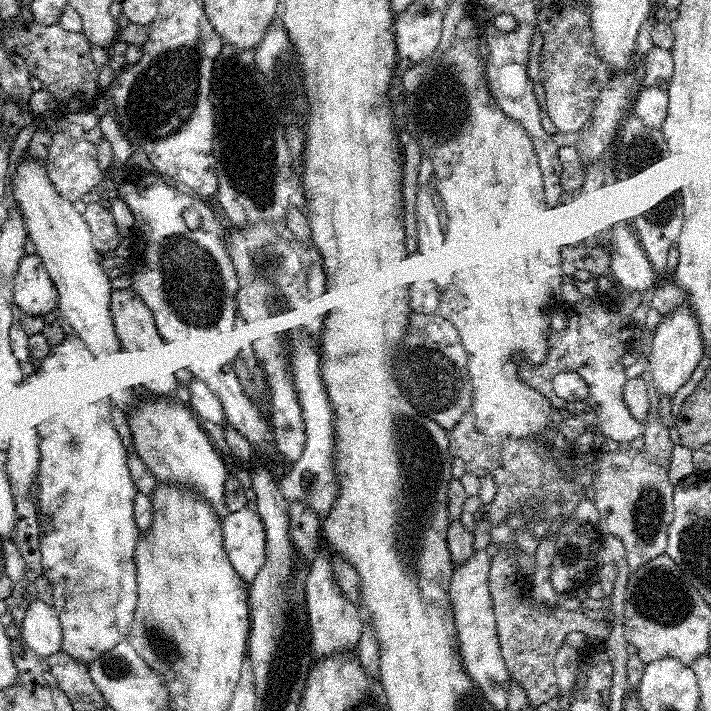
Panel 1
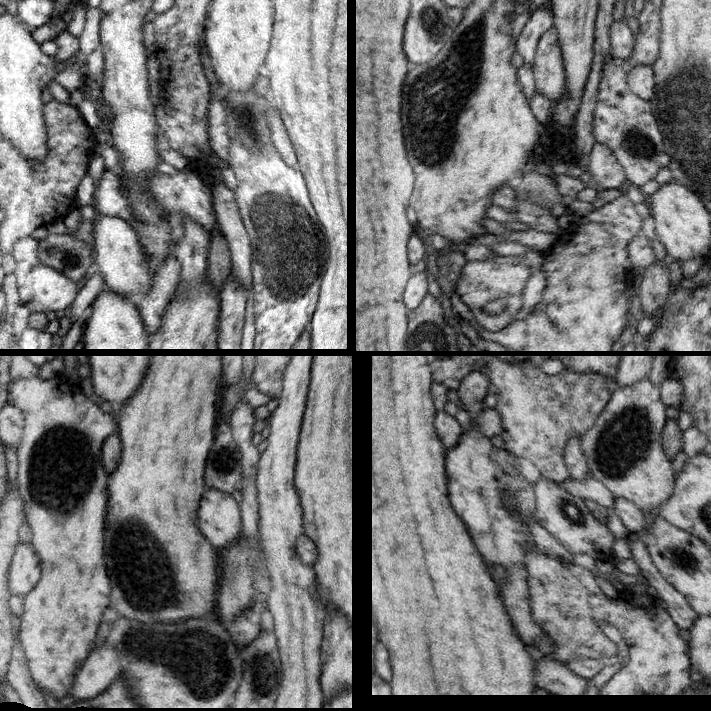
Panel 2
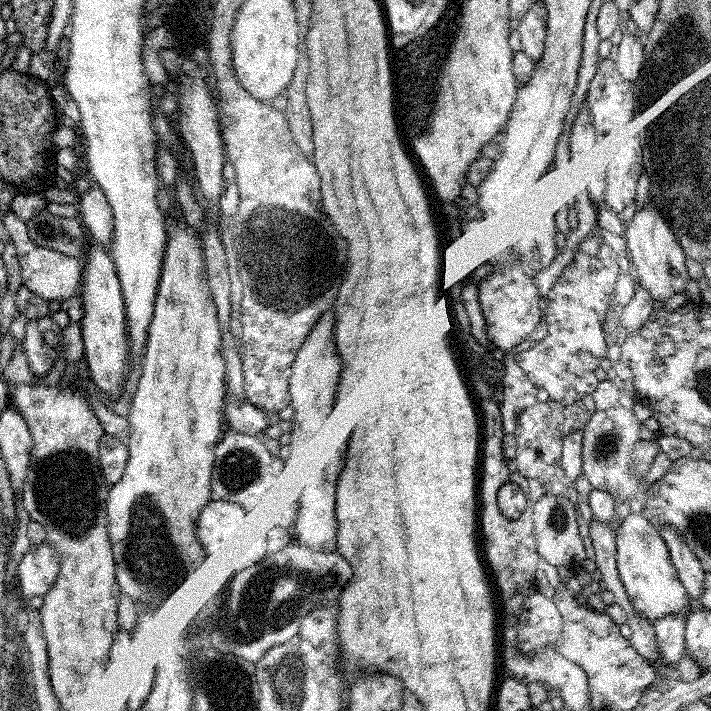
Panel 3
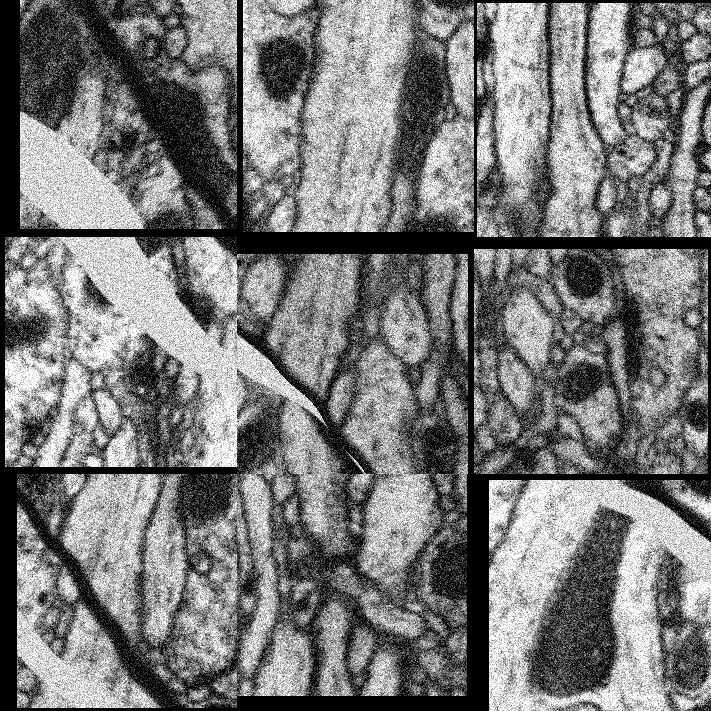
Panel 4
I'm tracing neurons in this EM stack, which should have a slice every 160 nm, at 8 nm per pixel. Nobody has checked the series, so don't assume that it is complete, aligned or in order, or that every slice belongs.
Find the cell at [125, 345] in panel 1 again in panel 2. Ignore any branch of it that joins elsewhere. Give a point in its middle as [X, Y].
[116, 249]

